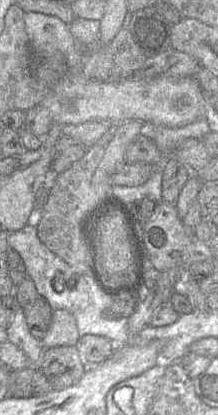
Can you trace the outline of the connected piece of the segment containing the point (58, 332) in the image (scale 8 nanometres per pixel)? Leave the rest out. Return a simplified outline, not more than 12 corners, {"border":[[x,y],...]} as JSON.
{"border":[[66,309],[52,312],[45,349],[74,346],[76,321]]}

